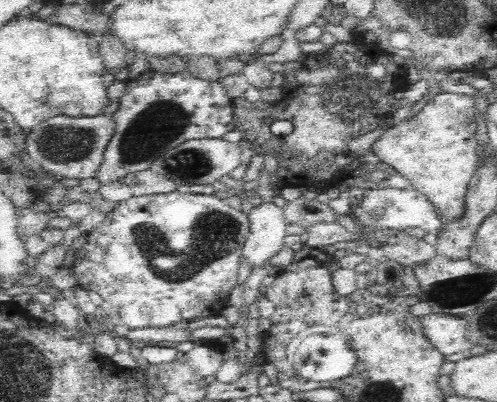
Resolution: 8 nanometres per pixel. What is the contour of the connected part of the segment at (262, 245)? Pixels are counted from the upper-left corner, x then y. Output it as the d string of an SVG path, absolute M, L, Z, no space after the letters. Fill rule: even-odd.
M268 202L256 206L249 214L250 233L242 255L250 270L260 270L280 252L288 224L283 210Z

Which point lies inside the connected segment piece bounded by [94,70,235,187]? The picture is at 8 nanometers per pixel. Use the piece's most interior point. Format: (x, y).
(159, 111)

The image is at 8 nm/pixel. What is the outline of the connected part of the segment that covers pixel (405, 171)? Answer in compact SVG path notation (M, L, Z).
M443 93L436 96L410 122L400 122L390 128L372 145L372 153L376 154L383 163L392 166L410 182L410 187L423 194L434 205L436 213L449 222L462 219L466 213L467 188L478 164L476 148L478 144L474 135L477 126L475 119L474 98L462 94Z

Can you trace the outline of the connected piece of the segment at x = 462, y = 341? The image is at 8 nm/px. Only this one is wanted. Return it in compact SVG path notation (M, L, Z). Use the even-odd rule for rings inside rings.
M430 313L420 317L424 334L438 352L445 356L445 360L455 363L471 358L472 347L475 345L468 339L468 323L466 318L446 316L438 313Z

